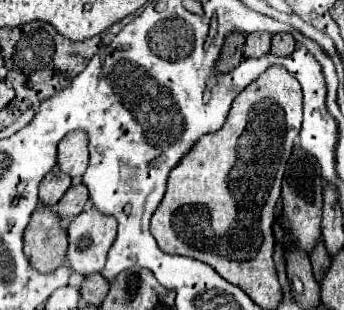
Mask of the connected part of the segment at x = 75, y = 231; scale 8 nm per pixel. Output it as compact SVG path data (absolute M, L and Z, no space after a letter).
M95 207L79 213L69 225L67 261L79 275L99 273L105 265L107 251L115 241L117 221L101 215Z

